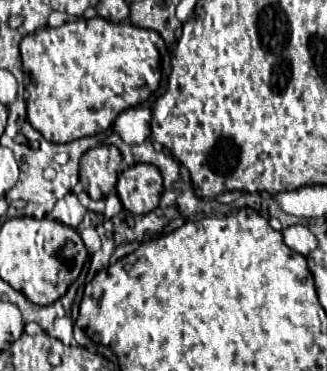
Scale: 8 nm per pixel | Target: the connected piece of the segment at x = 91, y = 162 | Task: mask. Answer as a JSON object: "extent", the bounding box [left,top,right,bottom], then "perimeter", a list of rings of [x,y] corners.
{"extent":[79,145,122,199],"perimeter":[[[100,145],[82,155],[79,182],[90,199],[104,199],[116,187],[122,153],[114,145]]]}

